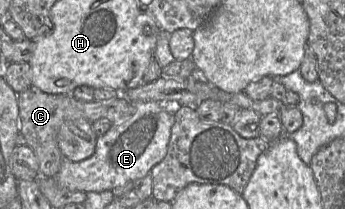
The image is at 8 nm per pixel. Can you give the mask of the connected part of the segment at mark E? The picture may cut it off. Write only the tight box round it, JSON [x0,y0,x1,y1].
[54,101,174,193]

